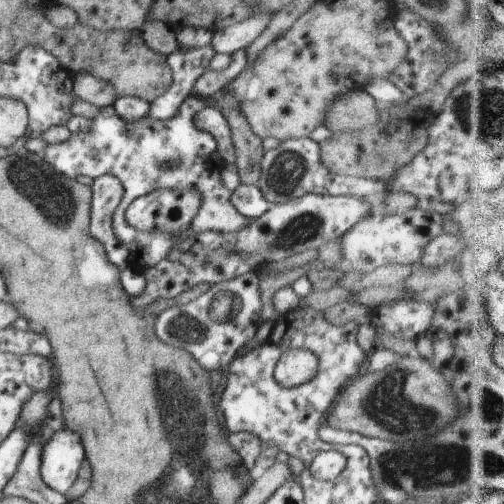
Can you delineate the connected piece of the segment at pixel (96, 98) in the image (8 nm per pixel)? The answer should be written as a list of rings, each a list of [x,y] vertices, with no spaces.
[[[77,74],[74,92],[78,98],[99,107],[113,106],[118,100],[116,89],[106,80],[91,74]]]

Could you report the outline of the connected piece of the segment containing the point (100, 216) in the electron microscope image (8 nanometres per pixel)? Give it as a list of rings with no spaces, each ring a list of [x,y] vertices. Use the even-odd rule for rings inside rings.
[[[102,175],[93,180],[91,187],[91,235],[104,247],[108,260],[121,272],[130,266],[129,250],[114,234],[113,214],[123,197],[122,183],[112,175]]]

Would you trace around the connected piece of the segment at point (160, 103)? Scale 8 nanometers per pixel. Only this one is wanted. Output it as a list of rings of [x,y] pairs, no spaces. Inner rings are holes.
[[[211,44],[201,48],[180,47],[169,54],[166,61],[172,70],[172,86],[153,100],[147,114],[160,120],[170,118],[191,94],[197,80],[209,70],[215,54]]]

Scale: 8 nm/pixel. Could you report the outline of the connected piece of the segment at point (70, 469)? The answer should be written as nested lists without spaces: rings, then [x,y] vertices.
[[[56,425],[43,446],[40,465],[42,480],[52,490],[66,496],[84,458],[85,448],[78,434],[68,427]]]

